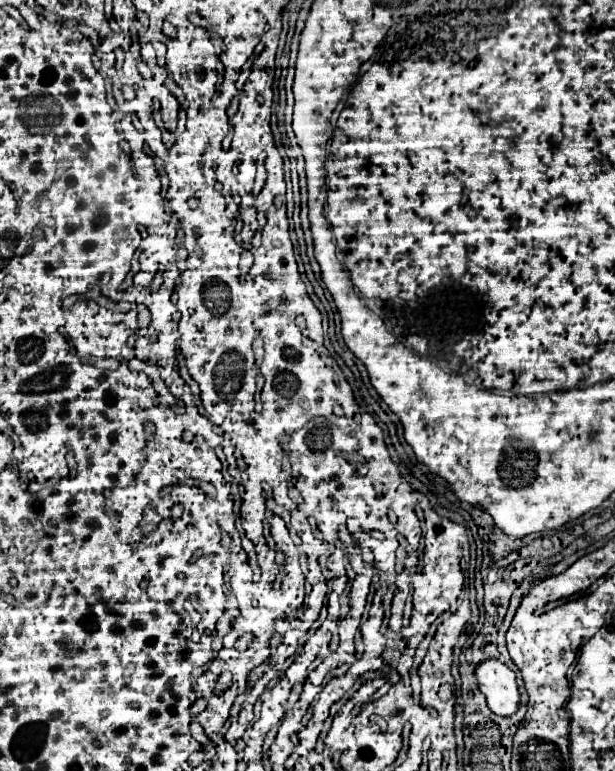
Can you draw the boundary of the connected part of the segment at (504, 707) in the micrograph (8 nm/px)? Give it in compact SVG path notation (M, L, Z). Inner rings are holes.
M487 659L475 669L481 693L487 697L489 709L499 717L511 717L521 701L515 673L497 659Z

